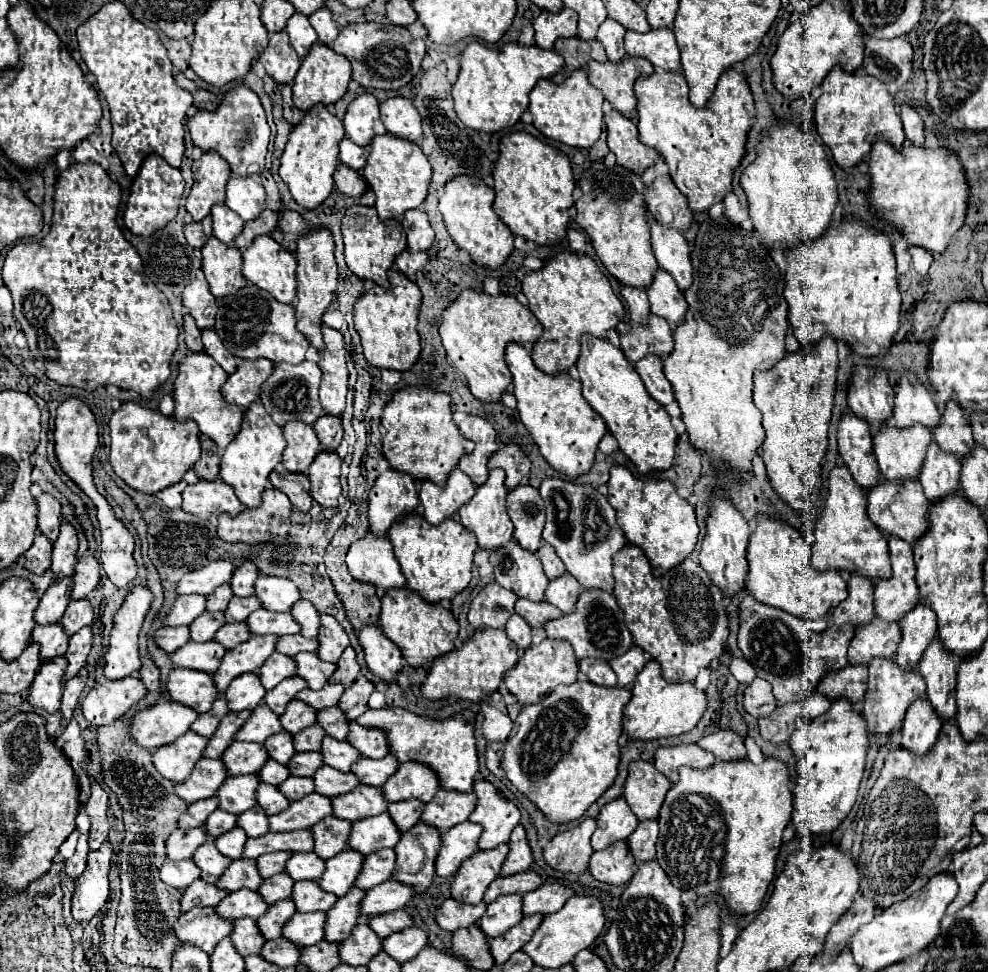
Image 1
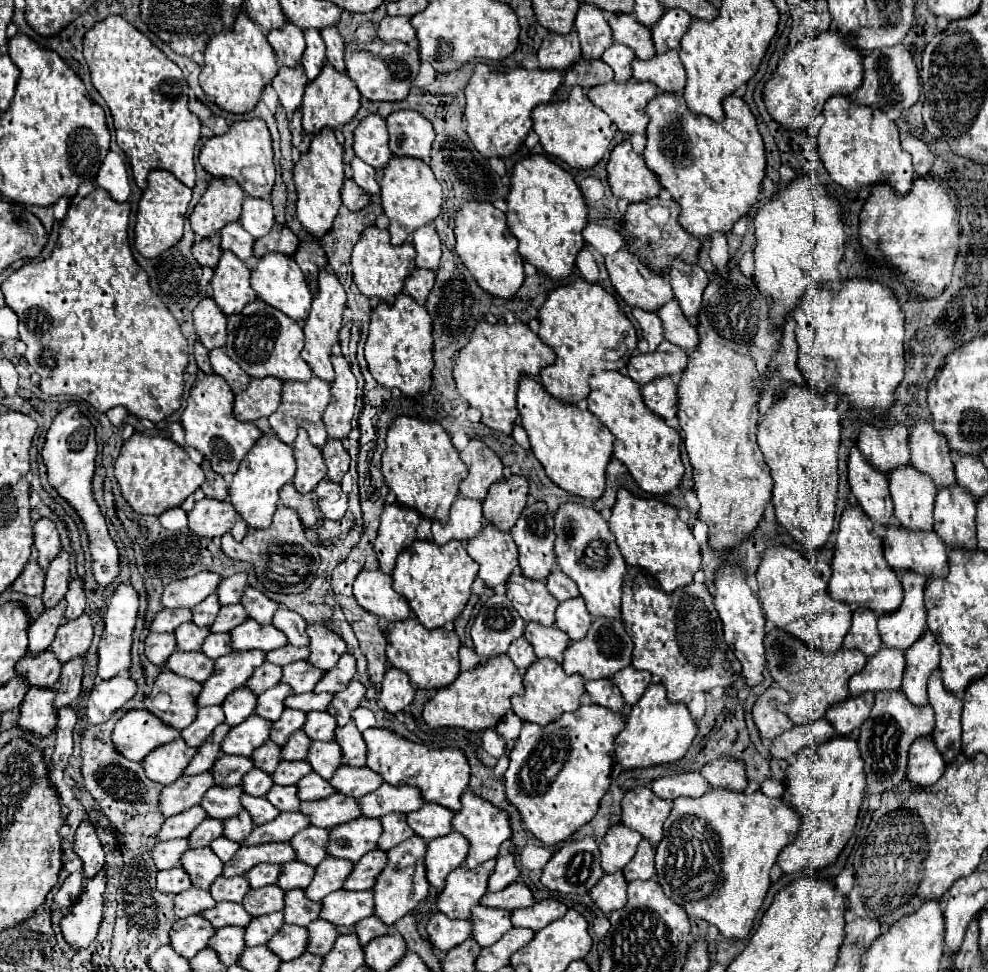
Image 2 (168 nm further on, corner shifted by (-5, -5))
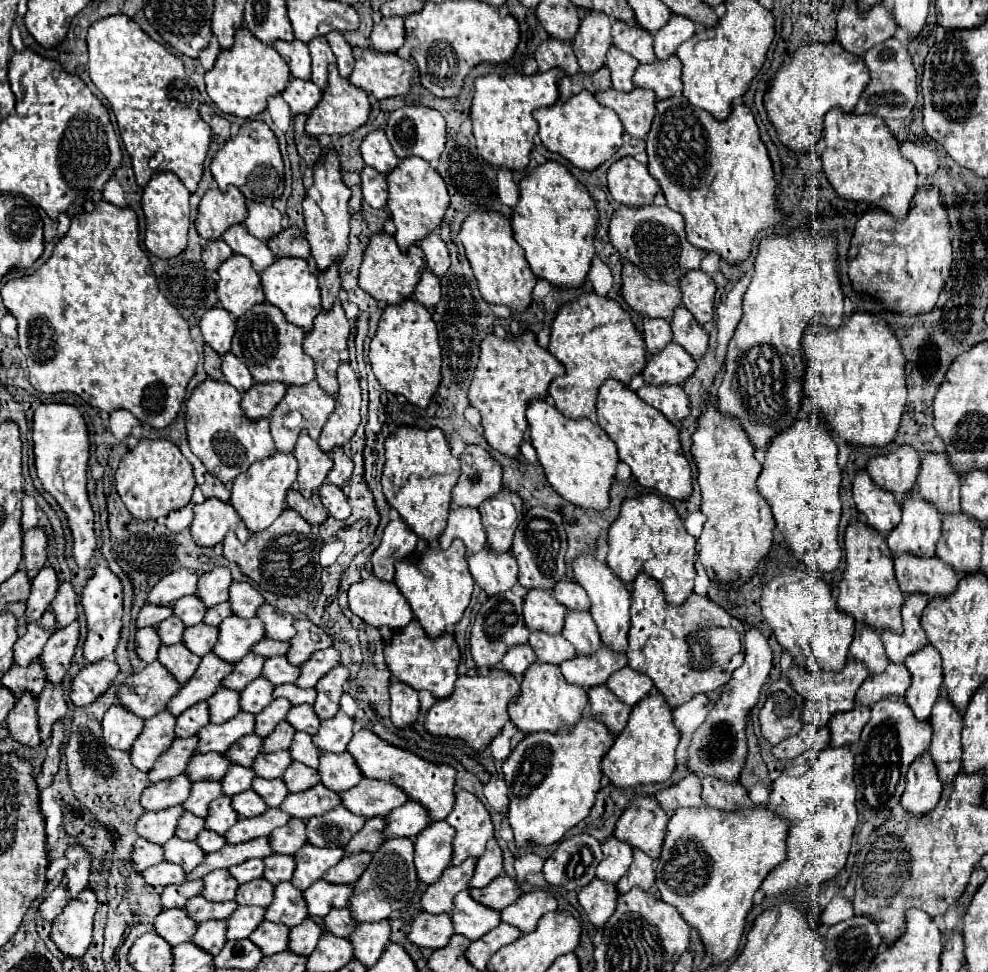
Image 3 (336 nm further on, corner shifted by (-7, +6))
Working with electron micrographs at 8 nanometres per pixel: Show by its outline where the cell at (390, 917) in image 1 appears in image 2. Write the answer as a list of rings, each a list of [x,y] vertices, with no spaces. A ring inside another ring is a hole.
[[[372,915],[368,919],[358,921],[354,925],[354,933],[356,933],[358,941],[362,945],[366,945],[366,943],[370,943],[370,939],[376,939],[378,935],[386,935],[388,933],[388,927],[382,927],[382,923],[378,923],[378,919],[374,919],[374,915]]]

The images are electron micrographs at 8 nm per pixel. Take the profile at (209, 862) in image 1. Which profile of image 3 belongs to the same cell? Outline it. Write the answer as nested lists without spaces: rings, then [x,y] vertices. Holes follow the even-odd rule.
[[[172,838],[164,844],[164,858],[168,862],[180,864],[186,872],[192,872],[192,868],[196,868],[200,862],[204,862],[204,852],[200,852],[196,842],[188,842],[188,840],[180,840],[180,838]]]

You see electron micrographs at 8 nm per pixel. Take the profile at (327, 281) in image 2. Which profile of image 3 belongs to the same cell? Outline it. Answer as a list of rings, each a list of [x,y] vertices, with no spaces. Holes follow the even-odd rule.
[[[336,300],[330,310],[322,310],[312,330],[304,338],[304,352],[316,362],[316,380],[328,392],[336,394],[338,380],[336,368],[340,364],[340,352],[348,342],[348,320],[342,310],[342,302]]]

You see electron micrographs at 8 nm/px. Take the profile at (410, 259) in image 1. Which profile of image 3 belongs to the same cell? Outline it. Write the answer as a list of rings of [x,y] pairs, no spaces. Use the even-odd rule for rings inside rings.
[[[424,270],[420,282],[416,284],[416,292],[412,294],[412,298],[426,308],[434,308],[440,300],[440,278],[434,272]]]

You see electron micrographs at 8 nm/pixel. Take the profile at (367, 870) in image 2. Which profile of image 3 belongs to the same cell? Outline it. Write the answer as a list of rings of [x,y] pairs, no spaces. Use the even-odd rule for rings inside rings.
[[[356,852],[356,854],[346,854],[340,864],[332,866],[328,874],[324,874],[324,880],[332,884],[354,884],[358,876],[364,874],[368,864],[372,862],[372,854],[368,852]]]

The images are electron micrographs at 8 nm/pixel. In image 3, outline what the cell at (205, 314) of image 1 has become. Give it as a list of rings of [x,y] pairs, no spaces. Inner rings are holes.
[[[212,306],[200,318],[200,330],[204,342],[212,346],[218,354],[226,354],[230,350],[230,340],[234,334],[234,320],[222,306]]]

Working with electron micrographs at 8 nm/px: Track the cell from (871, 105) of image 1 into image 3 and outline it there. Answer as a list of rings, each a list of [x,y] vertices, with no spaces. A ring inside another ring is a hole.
[[[832,108],[824,118],[826,150],[822,154],[822,166],[828,182],[842,198],[858,198],[870,206],[888,210],[894,218],[904,218],[912,196],[916,194],[916,168],[902,156],[900,142],[892,136],[886,122],[880,116],[858,116],[856,112],[842,112]]]

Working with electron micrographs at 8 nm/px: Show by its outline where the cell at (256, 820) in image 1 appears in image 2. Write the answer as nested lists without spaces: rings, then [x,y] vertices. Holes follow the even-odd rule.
[[[240,811],[238,815],[234,815],[234,817],[228,817],[226,821],[224,821],[224,837],[226,839],[230,839],[230,841],[242,841],[242,839],[246,839],[246,835],[250,835],[250,831],[252,831],[252,819],[250,819],[250,815],[248,815],[248,811]]]

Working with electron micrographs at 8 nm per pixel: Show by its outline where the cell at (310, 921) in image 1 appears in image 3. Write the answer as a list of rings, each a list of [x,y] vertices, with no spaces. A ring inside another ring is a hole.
[[[264,920],[248,938],[264,952],[264,956],[272,956],[288,948],[288,932],[290,928],[284,928],[284,924],[272,924],[270,920]]]

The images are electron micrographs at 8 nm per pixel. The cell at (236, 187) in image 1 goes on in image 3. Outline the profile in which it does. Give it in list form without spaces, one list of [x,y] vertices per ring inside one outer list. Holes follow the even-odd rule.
[[[248,202],[248,216],[244,220],[244,226],[252,236],[260,240],[272,238],[282,230],[280,220],[282,216],[274,206],[268,206],[264,202]]]

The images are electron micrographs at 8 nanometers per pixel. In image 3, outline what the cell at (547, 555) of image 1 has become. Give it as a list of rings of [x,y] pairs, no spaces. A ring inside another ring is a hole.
[[[560,580],[560,584],[556,584],[556,588],[554,588],[554,598],[572,610],[590,608],[590,600],[588,600],[584,588],[580,588],[580,584],[576,580]]]

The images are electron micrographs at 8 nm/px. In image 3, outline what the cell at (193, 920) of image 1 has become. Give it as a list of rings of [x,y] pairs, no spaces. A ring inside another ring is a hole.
[[[176,908],[176,910],[164,910],[156,916],[154,922],[156,934],[160,934],[166,942],[170,942],[172,946],[182,944],[192,940],[192,936],[196,934],[196,920],[192,920],[188,916],[188,912],[184,912],[184,908]]]

